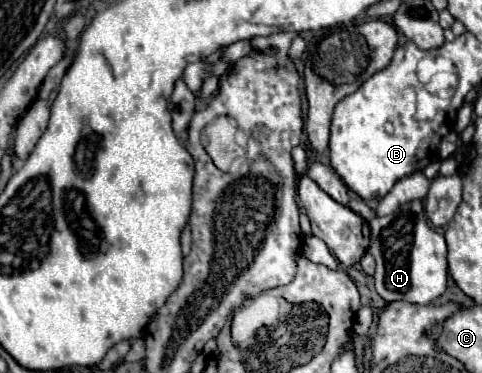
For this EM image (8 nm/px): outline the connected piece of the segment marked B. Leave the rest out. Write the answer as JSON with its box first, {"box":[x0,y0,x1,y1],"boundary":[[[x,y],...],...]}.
{"box":[329,41,453,201],"boundary":[[[411,41],[397,47],[385,69],[373,73],[355,93],[343,97],[335,105],[329,138],[330,165],[345,185],[365,201],[381,199],[399,179],[435,161],[441,125],[449,131],[453,117],[439,117],[431,125],[417,121],[413,113],[411,91],[419,87],[417,61],[425,55],[427,51],[421,51]]]}

